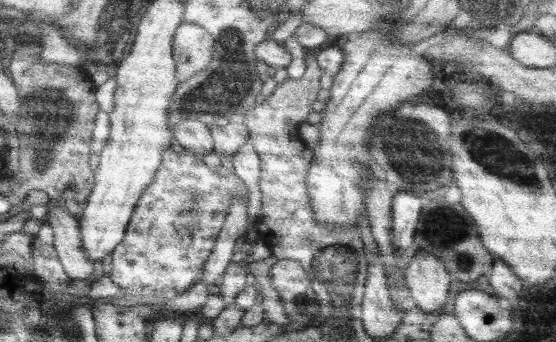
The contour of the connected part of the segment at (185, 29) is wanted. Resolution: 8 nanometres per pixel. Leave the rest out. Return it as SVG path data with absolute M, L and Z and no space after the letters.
M182 23L173 38L175 77L182 82L208 68L214 54L214 39L201 26Z

